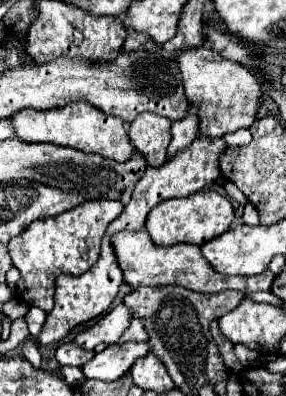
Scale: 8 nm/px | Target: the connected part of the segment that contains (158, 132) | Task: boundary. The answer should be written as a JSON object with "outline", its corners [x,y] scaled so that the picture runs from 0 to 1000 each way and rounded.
{"outline":[[[493,285],[451,316],[451,351],[465,371],[514,396],[528,422],[563,422],[584,407],[598,306],[542,285]]]}

